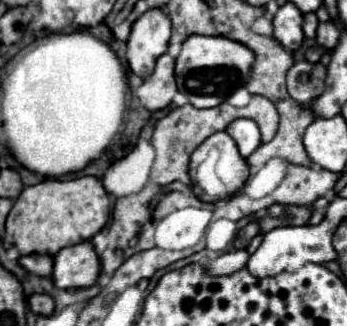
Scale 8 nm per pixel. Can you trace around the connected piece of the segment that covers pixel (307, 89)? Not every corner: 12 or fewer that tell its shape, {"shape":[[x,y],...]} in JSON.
{"shape":[[296,62],[288,70],[288,94],[306,104],[322,92],[326,68]]}

